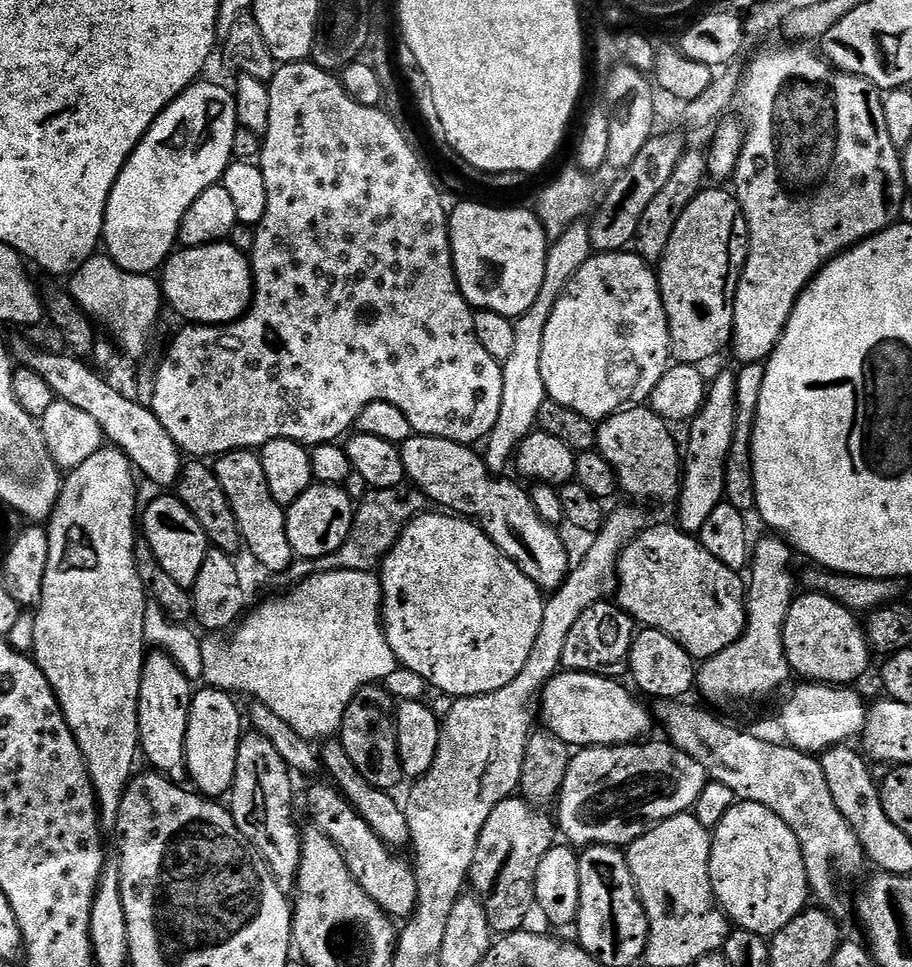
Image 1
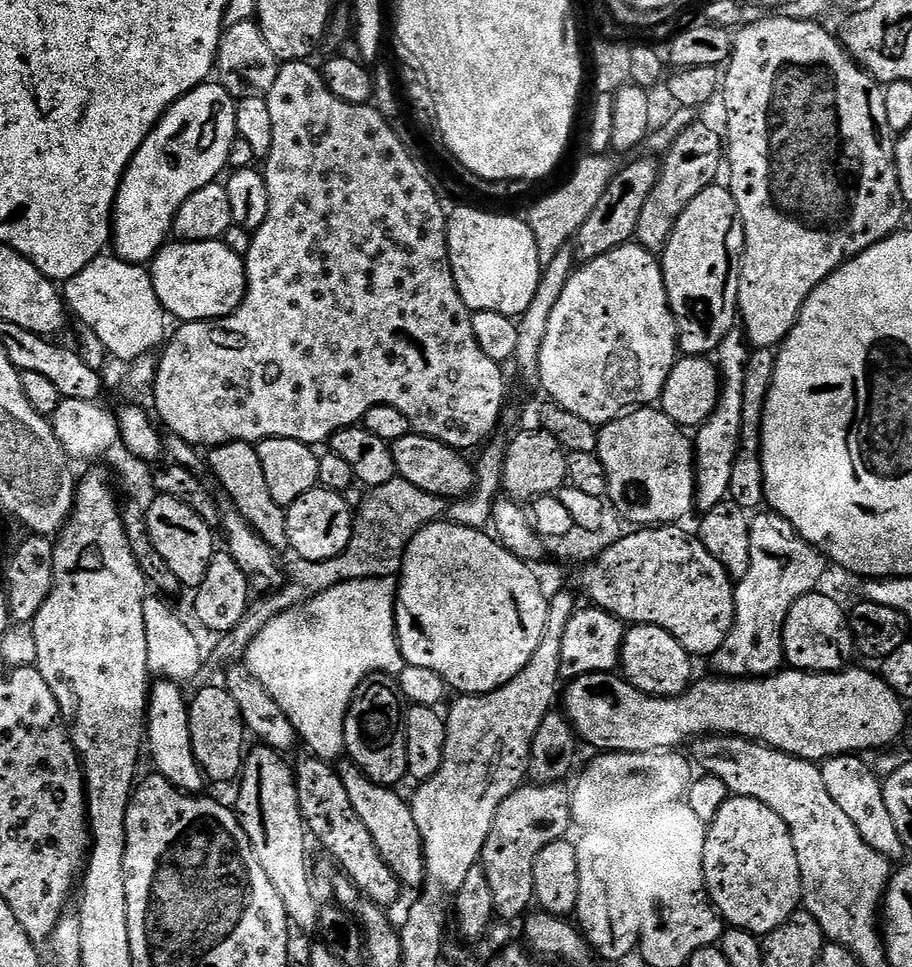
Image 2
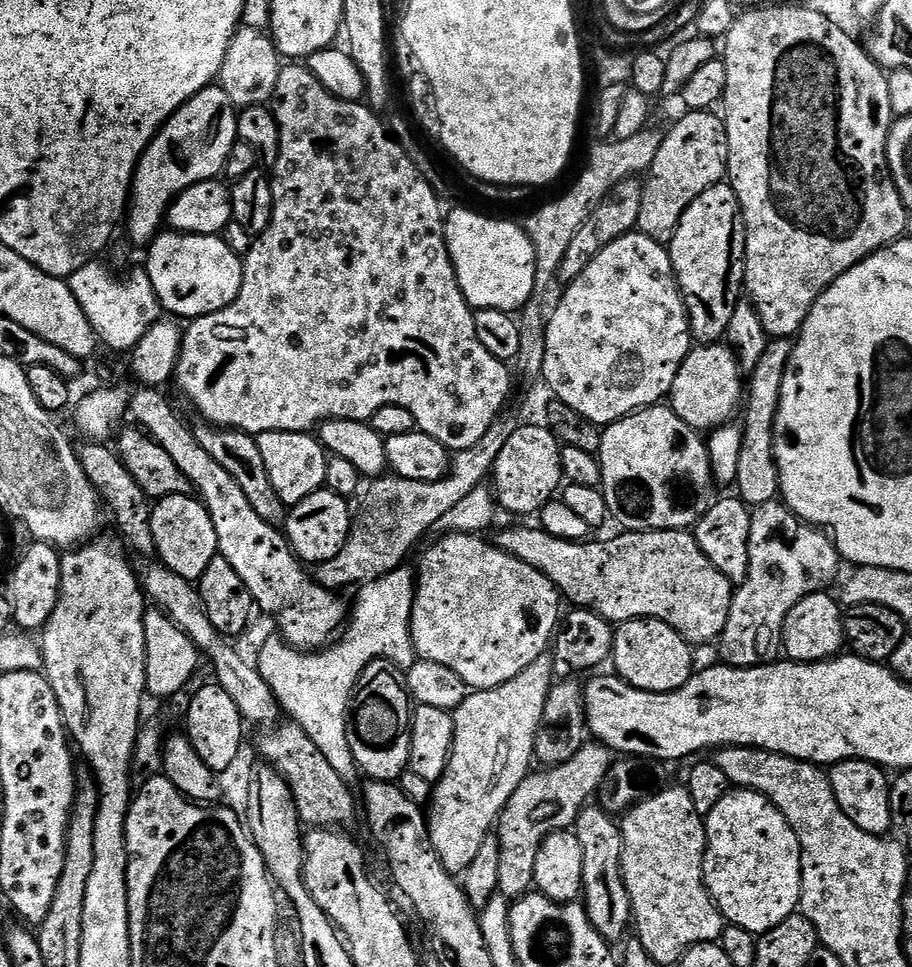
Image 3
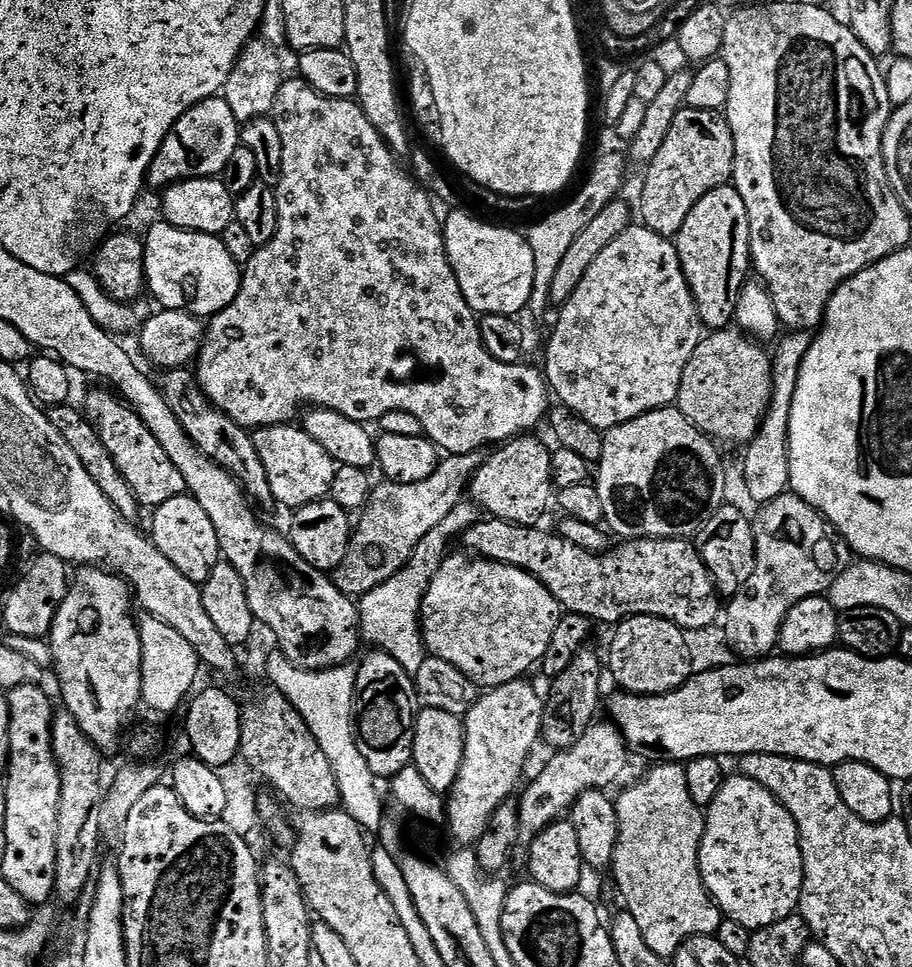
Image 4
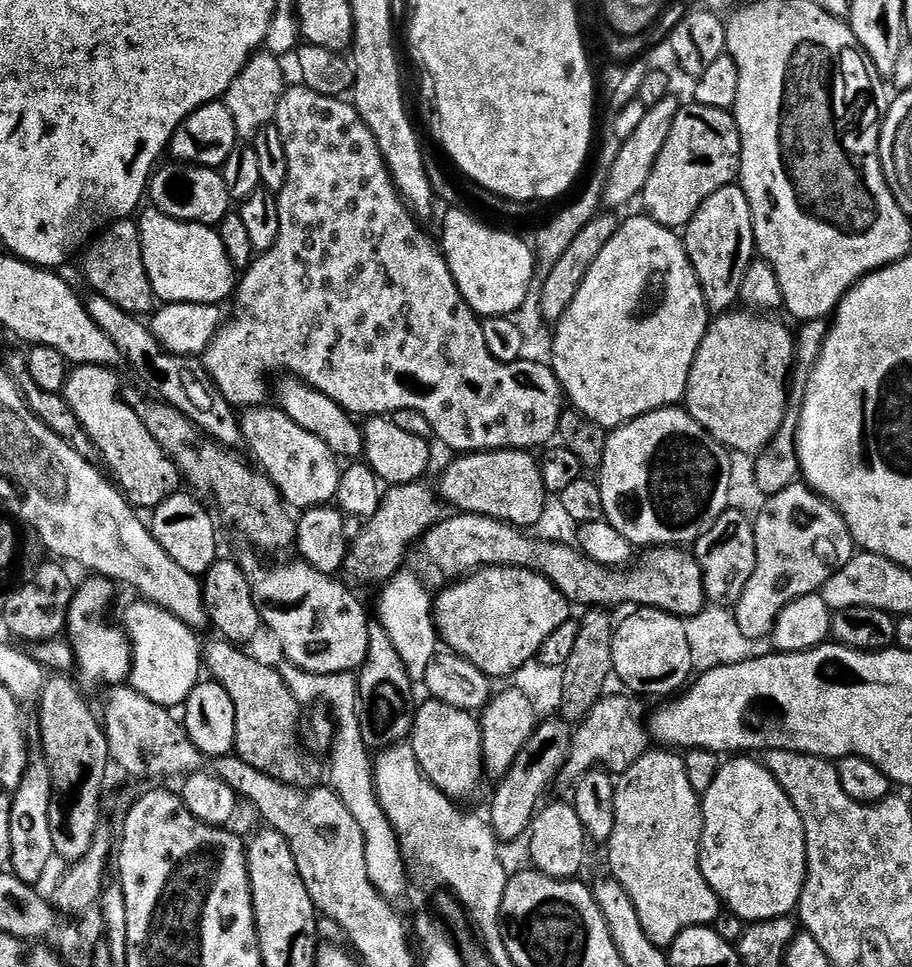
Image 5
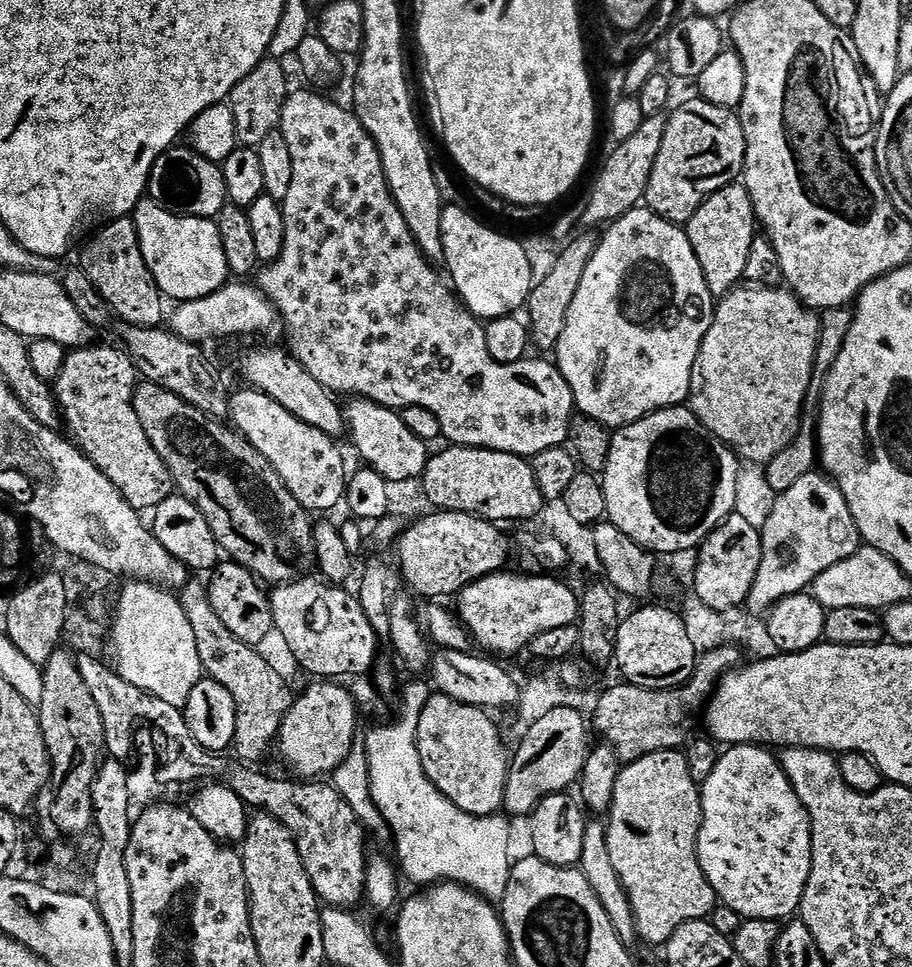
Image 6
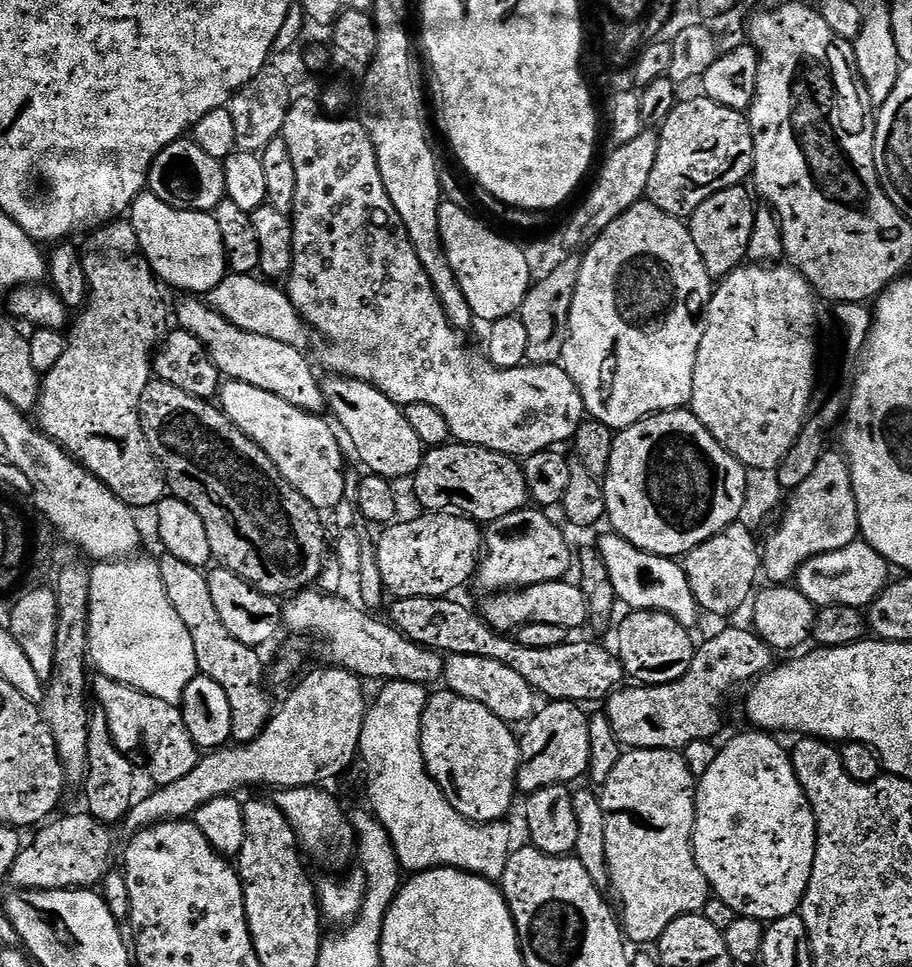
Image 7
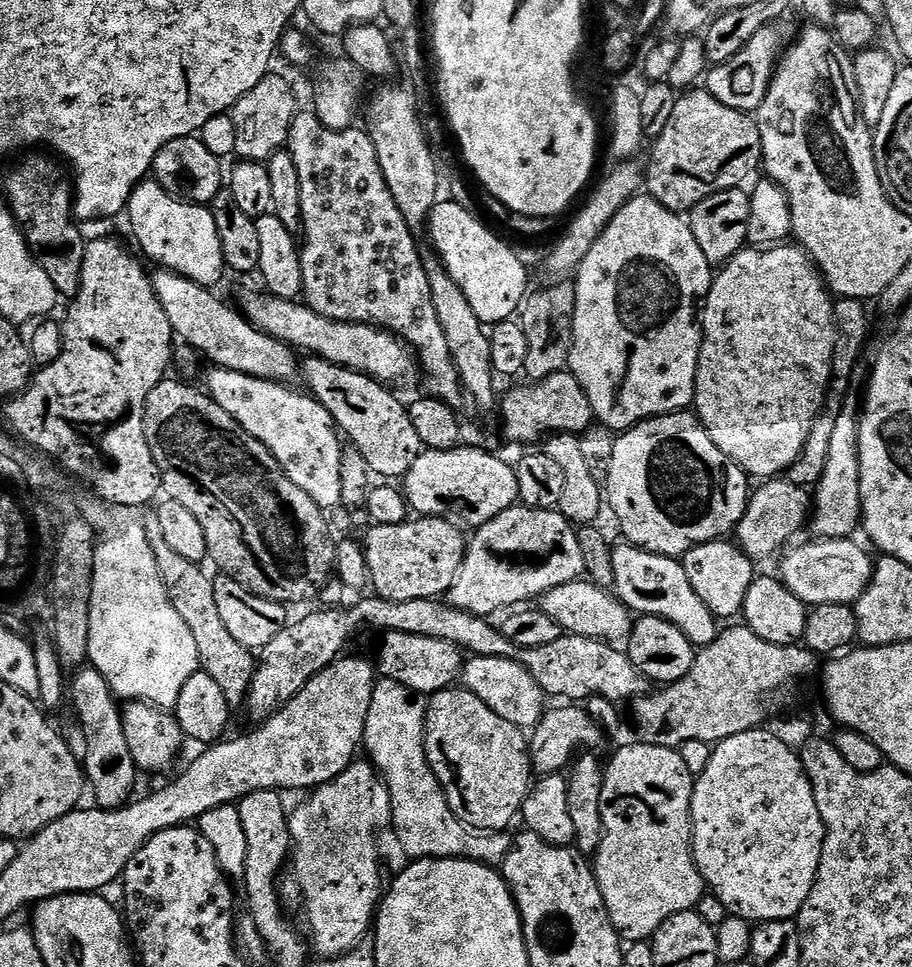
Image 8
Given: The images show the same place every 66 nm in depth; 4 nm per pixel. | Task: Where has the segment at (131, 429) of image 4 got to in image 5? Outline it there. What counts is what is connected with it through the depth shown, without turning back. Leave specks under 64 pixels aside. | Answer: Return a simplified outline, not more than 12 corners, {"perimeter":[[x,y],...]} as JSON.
{"perimeter":[[102,365],[62,395],[129,504],[151,510],[182,477]]}

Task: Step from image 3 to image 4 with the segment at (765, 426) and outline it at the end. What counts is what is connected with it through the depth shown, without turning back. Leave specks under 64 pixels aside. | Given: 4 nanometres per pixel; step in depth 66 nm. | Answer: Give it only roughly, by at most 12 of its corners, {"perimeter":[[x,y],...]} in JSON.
{"perimeter":[[813,333],[775,341],[768,409],[744,452],[756,506],[789,491],[788,427]]}

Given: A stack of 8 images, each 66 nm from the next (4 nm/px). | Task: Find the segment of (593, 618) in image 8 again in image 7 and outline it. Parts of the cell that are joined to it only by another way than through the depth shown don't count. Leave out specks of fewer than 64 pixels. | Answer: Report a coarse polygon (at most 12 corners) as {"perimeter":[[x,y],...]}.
{"perimeter":[[567,579],[489,595],[482,615],[505,634],[547,622],[589,623],[588,600]]}

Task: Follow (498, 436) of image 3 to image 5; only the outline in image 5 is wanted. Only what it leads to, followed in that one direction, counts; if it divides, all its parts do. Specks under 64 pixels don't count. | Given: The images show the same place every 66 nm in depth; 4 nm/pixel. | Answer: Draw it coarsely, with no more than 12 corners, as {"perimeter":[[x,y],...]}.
{"perimeter":[[423,481],[393,485],[343,575],[383,585],[441,517]]}

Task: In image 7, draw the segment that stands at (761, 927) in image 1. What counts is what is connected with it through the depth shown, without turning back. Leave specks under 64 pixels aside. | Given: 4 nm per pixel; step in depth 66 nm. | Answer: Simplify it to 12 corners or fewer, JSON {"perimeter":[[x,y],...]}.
{"perimeter":[[734,737],[696,785],[715,899],[799,909],[816,819],[789,749]]}

